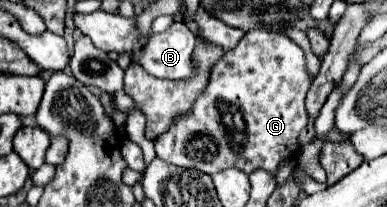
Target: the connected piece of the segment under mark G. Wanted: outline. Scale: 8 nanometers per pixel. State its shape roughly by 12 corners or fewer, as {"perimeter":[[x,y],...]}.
{"perimeter":[[245,32],[157,158],[209,176],[297,156],[311,76]]}

